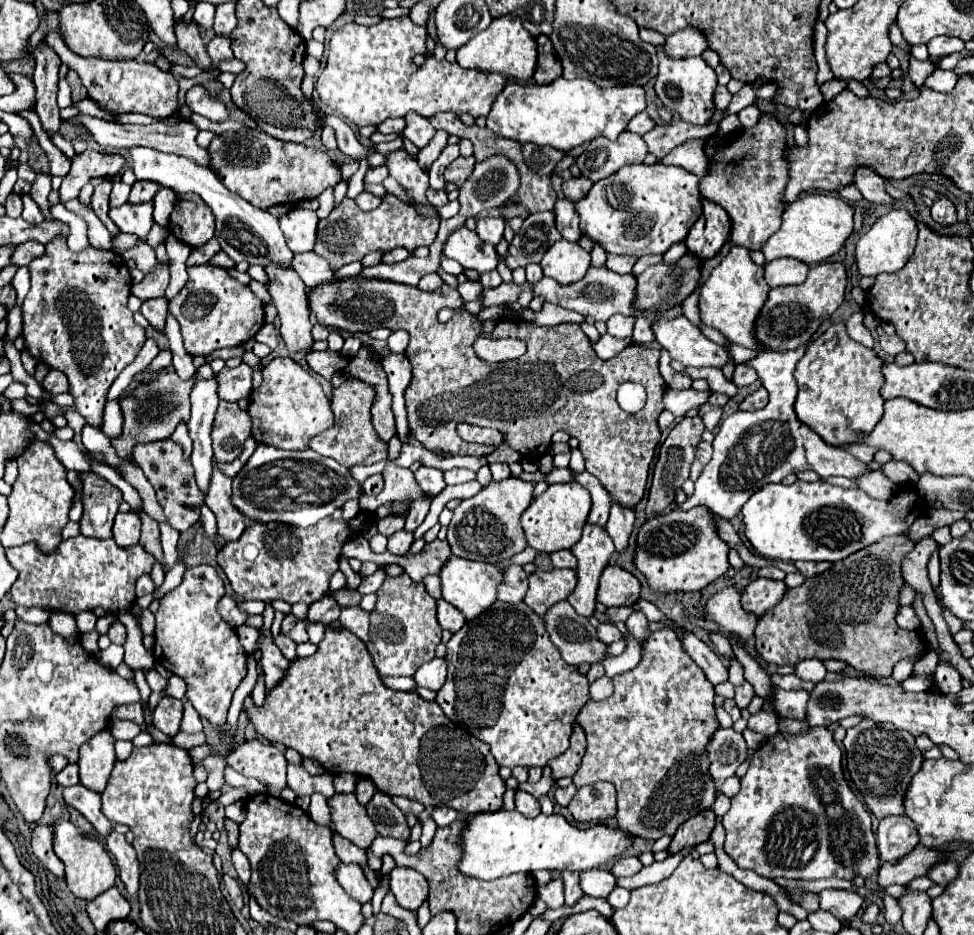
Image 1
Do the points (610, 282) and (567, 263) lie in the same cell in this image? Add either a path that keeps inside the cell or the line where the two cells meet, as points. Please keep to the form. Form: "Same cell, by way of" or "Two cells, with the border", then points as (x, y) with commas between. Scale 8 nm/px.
Two cells, with the border (545, 276), (555, 279), (558, 283), (570, 285), (570, 283), (580, 281), (591, 266)

